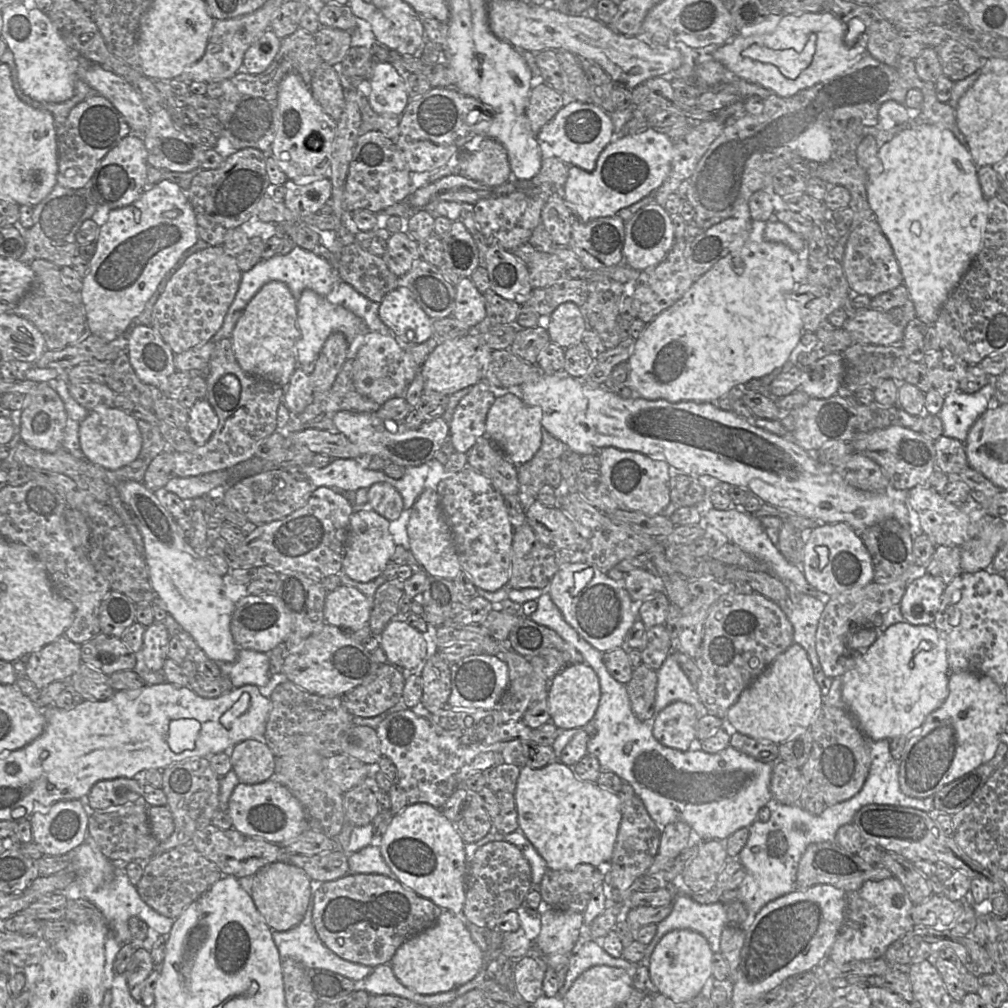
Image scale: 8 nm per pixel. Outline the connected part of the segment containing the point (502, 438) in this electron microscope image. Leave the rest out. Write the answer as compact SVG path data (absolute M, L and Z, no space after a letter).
M506 393L496 397L491 406L485 427L485 435L491 439L506 457L516 466L531 460L541 447L542 413L526 404L516 393Z

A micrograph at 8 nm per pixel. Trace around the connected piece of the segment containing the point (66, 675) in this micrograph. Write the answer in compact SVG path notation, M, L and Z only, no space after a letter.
M65 634L55 641L21 658L26 676L40 690L54 681L68 681L76 673L81 660L80 645Z

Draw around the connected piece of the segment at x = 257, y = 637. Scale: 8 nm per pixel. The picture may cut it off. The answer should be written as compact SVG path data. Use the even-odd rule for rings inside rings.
M275 594L246 595L238 600L231 616L230 632L239 649L269 654L289 632L289 614Z

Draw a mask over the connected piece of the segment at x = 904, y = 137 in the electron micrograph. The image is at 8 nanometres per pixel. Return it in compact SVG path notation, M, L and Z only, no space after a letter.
M922 124L909 125L898 131L889 141L885 142L878 149L878 160L868 171L866 191L869 205L883 234L892 247L903 277L903 284L908 291L909 299L914 304L916 318L925 326L936 322L943 304L959 284L982 246L987 225L988 203L981 191L977 169L978 167L974 163L970 152L956 139L951 131L934 125Z

